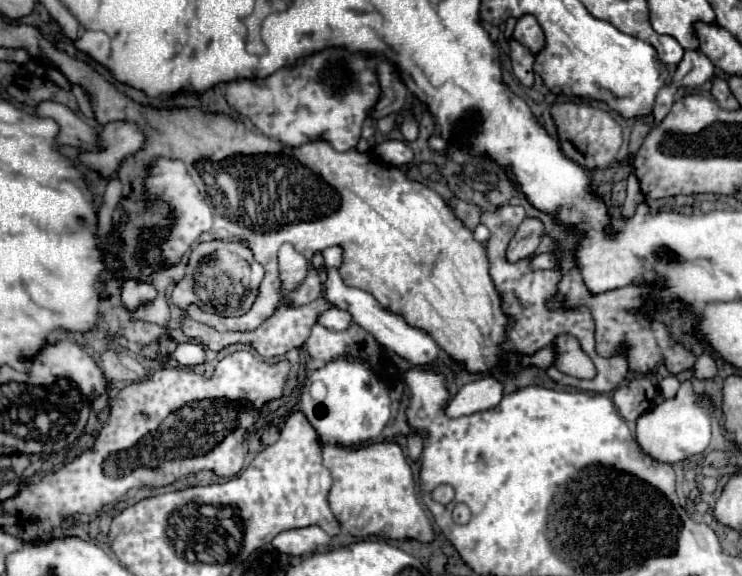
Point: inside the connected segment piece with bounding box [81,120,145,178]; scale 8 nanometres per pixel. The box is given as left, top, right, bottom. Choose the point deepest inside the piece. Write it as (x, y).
(120, 139)

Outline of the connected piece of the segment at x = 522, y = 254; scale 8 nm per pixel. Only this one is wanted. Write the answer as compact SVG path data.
M525 218L523 224L519 226L515 238L511 240L511 244L507 248L507 260L519 262L527 256L533 256L543 234L545 234L545 228L543 228L543 222L539 218Z

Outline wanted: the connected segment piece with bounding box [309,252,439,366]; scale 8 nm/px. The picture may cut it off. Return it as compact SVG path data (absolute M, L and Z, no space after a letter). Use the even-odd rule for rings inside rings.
M315 252L309 262L311 262L311 266L313 266L317 272L319 272L319 270L325 270L325 272L327 272L327 280L325 280L325 286L323 286L325 290L321 290L321 296L323 296L329 304L333 304L335 308L349 312L351 318L353 318L353 322L359 324L361 328L365 328L367 332L371 332L371 334L379 340L379 344L383 344L385 348L389 348L389 350L395 352L397 356L405 358L405 360L411 362L413 366L427 366L427 364L431 364L431 362L437 360L439 346L435 344L435 340L433 340L431 336L427 336L423 330L411 328L401 316L395 316L395 314L387 312L387 310L383 310L371 294L367 294L367 292L363 292L363 290L357 290L357 288L351 288L351 286L345 286L343 280L341 280L341 276L339 276L339 270L337 270L337 268L325 268L325 262L323 262L321 252Z

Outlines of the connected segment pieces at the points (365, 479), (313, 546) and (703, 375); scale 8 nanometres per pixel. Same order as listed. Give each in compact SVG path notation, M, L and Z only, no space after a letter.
M373 442L357 448L323 446L323 462L333 476L329 504L343 532L355 538L381 536L395 540L413 538L417 542L433 542L433 526L417 500L413 470L399 444Z
M307 526L307 528L293 528L293 530L285 530L277 534L271 544L283 554L305 556L329 546L329 540L331 538L321 528Z
M703 352L697 362L695 362L695 378L699 380L707 380L707 378L715 378L717 376L717 362L715 356L711 356L711 352Z

